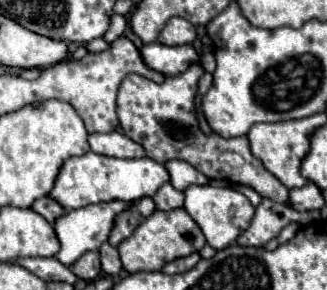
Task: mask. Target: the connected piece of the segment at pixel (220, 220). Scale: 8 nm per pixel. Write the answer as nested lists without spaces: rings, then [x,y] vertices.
[[[190,185],[186,191],[186,203],[184,209],[190,213],[190,217],[200,225],[206,241],[214,249],[226,249],[230,243],[238,239],[242,231],[250,225],[250,219],[254,217],[252,203],[236,189],[232,187],[212,187],[212,185]]]

